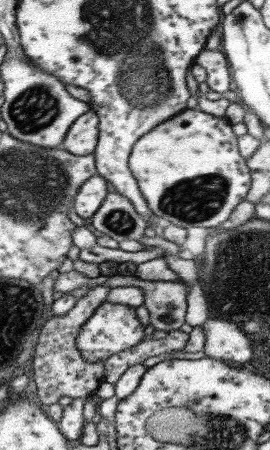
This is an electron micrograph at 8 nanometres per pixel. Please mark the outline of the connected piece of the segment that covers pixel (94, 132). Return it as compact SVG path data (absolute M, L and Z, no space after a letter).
M94 110L81 115L74 122L73 127L66 136L64 148L74 155L90 155L94 153L97 145L97 135L100 133L100 121Z

